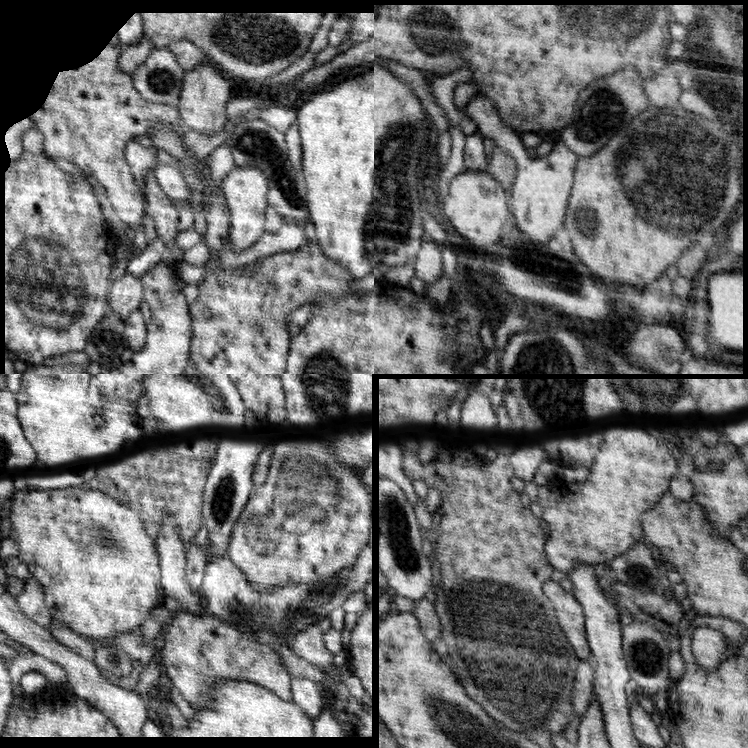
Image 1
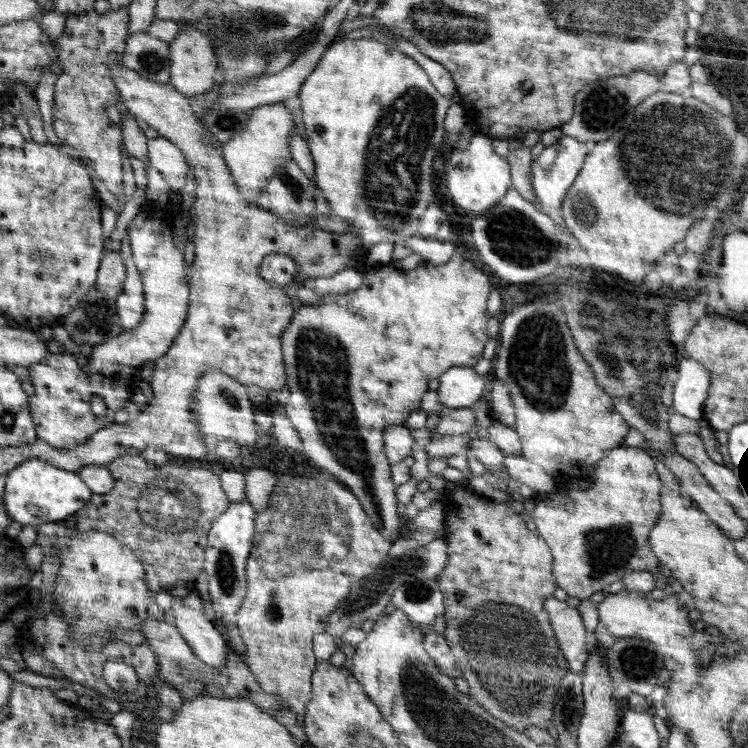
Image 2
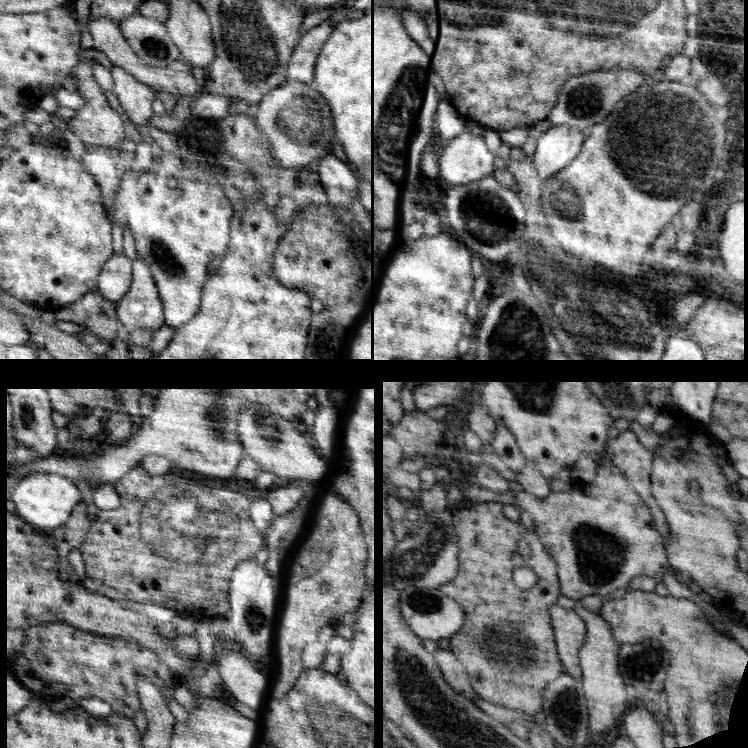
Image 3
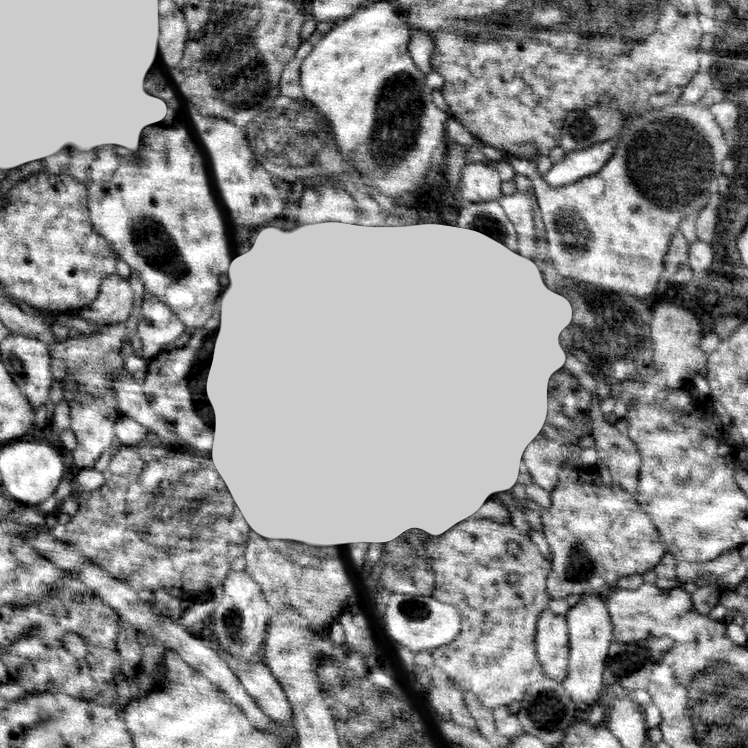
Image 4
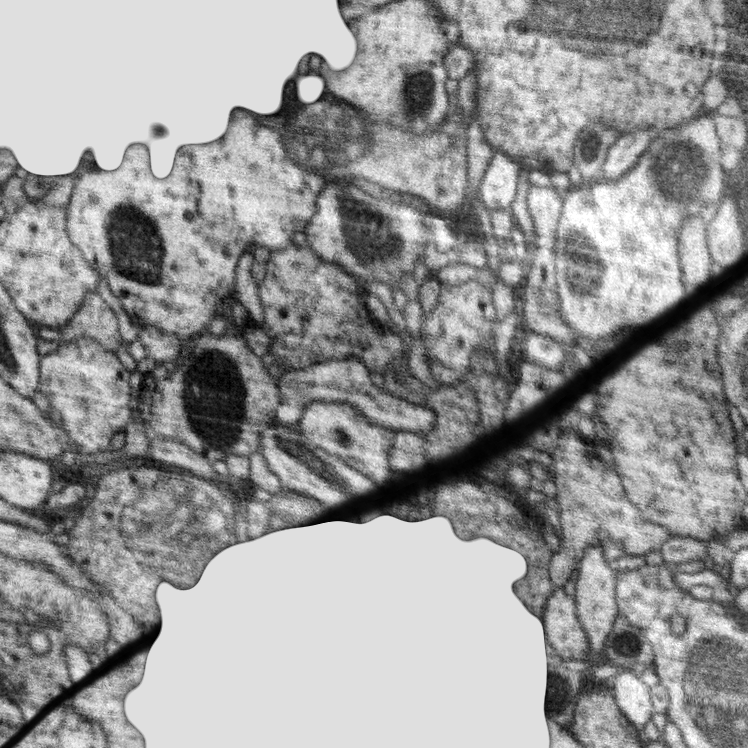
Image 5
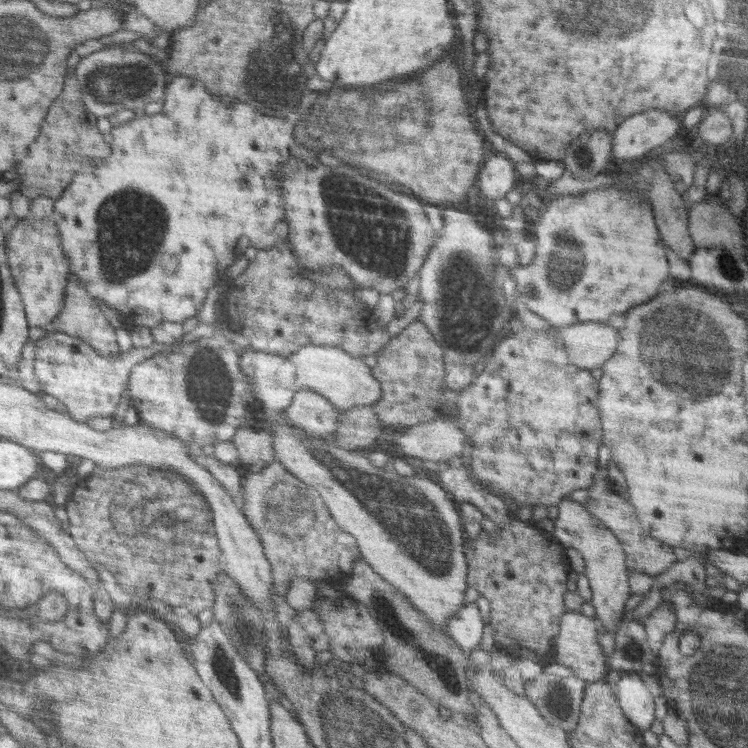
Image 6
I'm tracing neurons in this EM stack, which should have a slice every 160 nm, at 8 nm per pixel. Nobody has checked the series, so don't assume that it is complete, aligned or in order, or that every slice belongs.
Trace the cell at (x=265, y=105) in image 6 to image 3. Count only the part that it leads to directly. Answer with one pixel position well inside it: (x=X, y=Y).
(x=255, y=33)

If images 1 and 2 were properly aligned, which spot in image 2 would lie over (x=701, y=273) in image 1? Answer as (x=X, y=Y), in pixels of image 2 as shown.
(x=703, y=248)

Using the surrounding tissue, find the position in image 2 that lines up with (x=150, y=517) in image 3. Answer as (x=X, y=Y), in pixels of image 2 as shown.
(x=131, y=499)

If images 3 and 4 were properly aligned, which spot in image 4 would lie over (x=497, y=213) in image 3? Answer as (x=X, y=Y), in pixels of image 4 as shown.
(x=510, y=232)

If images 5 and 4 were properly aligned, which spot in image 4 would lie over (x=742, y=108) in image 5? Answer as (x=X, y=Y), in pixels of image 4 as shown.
(x=735, y=102)

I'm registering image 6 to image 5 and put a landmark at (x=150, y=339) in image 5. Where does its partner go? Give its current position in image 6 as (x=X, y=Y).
(x=143, y=328)

